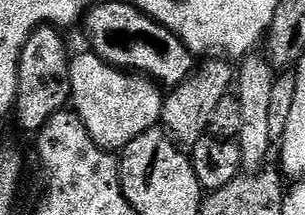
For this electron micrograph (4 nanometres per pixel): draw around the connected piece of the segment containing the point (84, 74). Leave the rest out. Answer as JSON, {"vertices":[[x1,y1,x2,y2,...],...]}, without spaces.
{"vertices":[[85,54,71,58,69,102,97,147,121,152,137,135,159,126,163,92,159,84,143,76,110,67,96,54]]}

